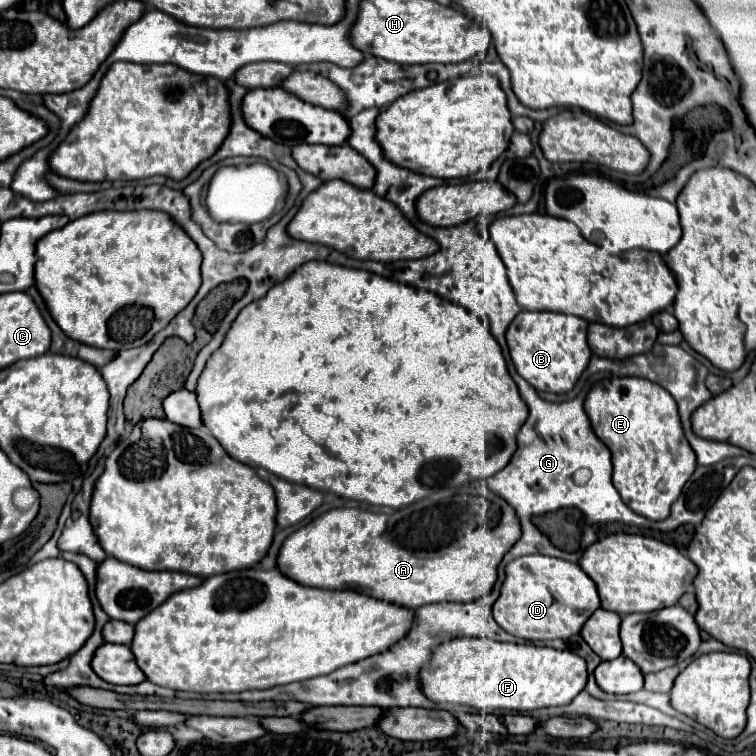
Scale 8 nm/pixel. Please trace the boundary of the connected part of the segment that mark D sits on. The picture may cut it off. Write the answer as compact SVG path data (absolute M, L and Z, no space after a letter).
M542 554L520 556L506 564L506 578L500 596L494 602L494 620L506 632L522 640L552 640L578 634L588 616L600 608L596 584L582 572L578 564L550 558Z

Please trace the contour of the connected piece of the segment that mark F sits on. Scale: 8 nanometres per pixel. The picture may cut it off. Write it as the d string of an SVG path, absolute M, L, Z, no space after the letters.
M454 638L440 644L430 662L420 670L418 680L420 688L432 702L450 702L450 704L466 704L478 708L486 714L494 710L516 710L516 712L532 712L536 708L546 706L564 706L570 704L572 698L584 688L588 678L586 662L568 650L554 650L546 646L534 644L506 644L494 642L490 638Z

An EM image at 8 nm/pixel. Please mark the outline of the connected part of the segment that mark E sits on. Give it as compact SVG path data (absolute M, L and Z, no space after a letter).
M606 378L584 400L594 434L610 448L614 486L624 504L648 520L664 520L696 468L696 454L684 438L676 402L646 378Z

